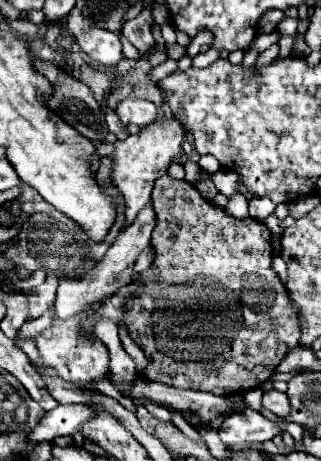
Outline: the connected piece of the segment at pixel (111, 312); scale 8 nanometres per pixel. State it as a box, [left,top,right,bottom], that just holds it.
[81,174,301,396]

